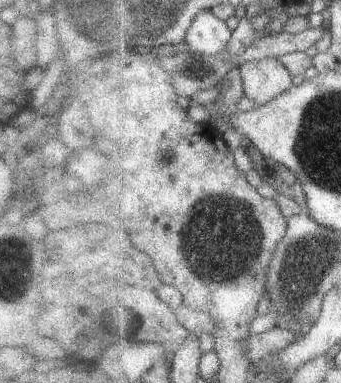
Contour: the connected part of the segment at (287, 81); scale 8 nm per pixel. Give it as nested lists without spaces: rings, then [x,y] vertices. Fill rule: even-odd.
[[[277,57],[251,60],[239,67],[246,87],[246,96],[259,106],[268,104],[294,85],[294,75]]]

